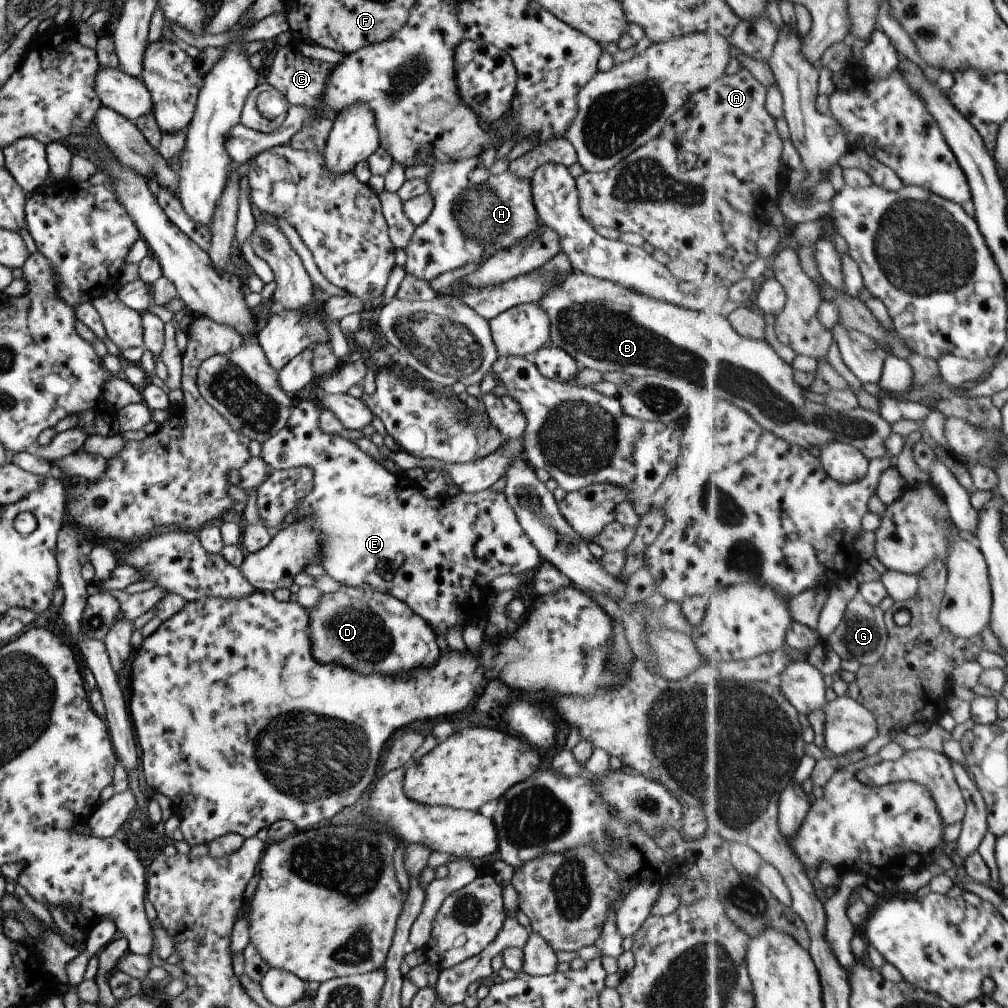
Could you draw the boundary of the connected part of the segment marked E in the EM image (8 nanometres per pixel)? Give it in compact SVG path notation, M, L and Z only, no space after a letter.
M303 396L302 401L292 408L286 426L261 444L259 456L273 471L302 466L313 470L312 492L296 504L296 508L288 514L285 525L296 518L310 520L320 538L322 554L318 564L330 578L347 587L391 593L414 614L420 614L437 636L446 636L452 628L465 627L487 615L488 598L493 592L490 582L496 576L520 576L539 567L542 562L540 553L520 526L518 516L508 504L504 492L488 488L476 494L461 491L456 496L445 494L429 499L420 492L418 483L409 477L390 473L360 450L355 441L323 432L318 420L321 411L317 400Z

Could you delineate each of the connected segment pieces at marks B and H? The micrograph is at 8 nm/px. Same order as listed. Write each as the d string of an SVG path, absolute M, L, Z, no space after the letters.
M570 272L569 276L560 276L553 290L548 290L536 304L551 320L551 344L568 352L580 369L589 368L603 373L620 371L620 374L629 374L632 378L667 372L689 382L699 401L707 390L704 383L708 380L709 385L718 392L716 399L728 402L733 400L736 406L750 411L762 428L796 446L822 449L824 444L830 445L831 442L847 442L864 451L872 461L886 458L890 453L887 442L894 433L894 428L883 413L860 407L850 412L827 414L824 404L806 398L806 388L794 379L796 368L792 363L786 362L767 341L742 336L730 322L724 304L691 311L666 300L638 294L636 290L628 290L618 282L588 276L584 272Z
M432 156L426 158L430 174L425 179L434 206L428 218L416 227L405 248L407 274L430 281L470 262L484 262L540 230L542 222L532 200L530 179L518 178L507 171L496 176L480 166L478 158L452 162L436 162Z

